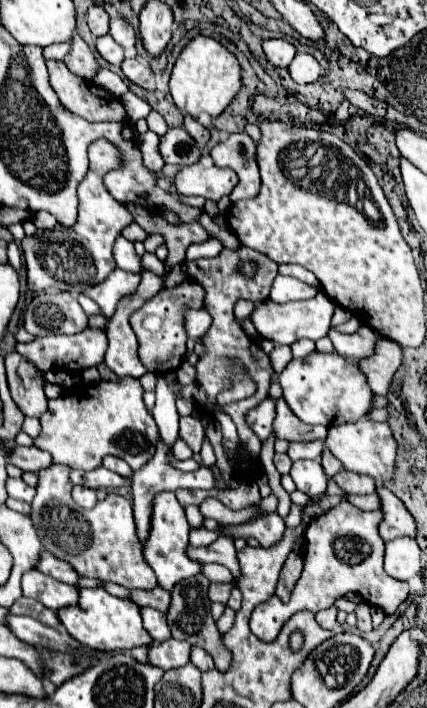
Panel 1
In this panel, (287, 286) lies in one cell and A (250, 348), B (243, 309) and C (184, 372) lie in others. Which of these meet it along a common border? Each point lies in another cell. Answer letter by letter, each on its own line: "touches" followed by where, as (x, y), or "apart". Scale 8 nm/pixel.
A: touches (271, 286)
B: apart
C: apart

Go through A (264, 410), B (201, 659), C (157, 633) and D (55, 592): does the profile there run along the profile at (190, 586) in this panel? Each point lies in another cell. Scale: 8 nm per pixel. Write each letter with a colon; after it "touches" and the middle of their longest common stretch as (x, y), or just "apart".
A: apart
B: touches (207, 651)
C: touches (168, 625)
D: apart

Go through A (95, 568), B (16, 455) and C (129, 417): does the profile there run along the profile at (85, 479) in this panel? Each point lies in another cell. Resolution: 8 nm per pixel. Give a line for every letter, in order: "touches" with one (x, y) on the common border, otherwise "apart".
A: touches (70, 479)
B: apart
C: touches (85, 470)

